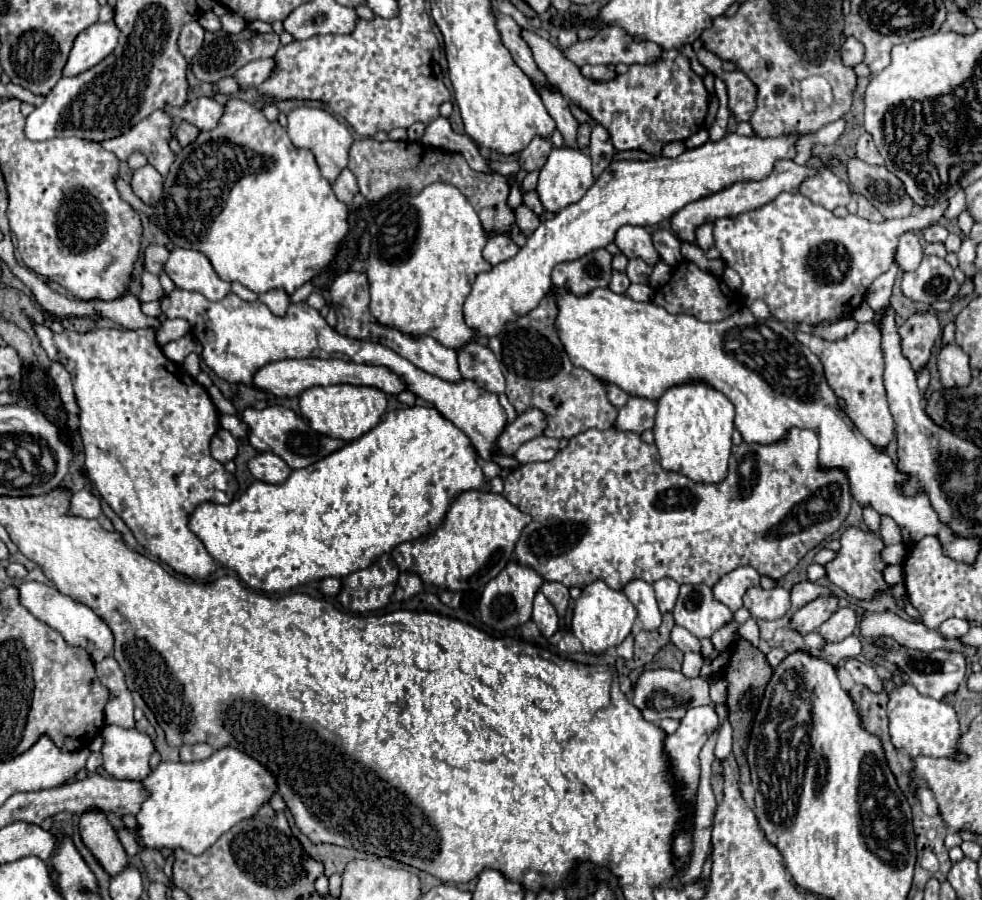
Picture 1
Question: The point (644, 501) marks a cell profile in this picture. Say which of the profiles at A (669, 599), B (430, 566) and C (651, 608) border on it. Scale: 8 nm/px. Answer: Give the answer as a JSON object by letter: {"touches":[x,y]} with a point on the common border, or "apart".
{"A":{"touches":[668,577]},"B":{"touches":[524,527]},"C":{"touches":[637,578]}}

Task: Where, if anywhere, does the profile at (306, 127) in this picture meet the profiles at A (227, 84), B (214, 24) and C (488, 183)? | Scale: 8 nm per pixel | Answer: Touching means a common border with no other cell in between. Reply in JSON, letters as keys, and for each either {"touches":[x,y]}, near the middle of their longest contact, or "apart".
{"A":"apart","B":"apart","C":{"touches":[348,153]}}

